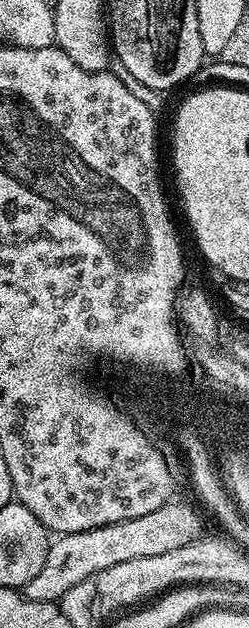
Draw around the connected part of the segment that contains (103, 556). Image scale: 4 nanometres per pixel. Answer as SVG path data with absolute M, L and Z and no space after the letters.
M171 499L156 511L140 515L140 519L55 536L50 543L48 559L44 559L44 567L40 567L36 579L24 586L26 597L33 601L57 602L64 591L76 587L80 579L88 579L88 575L96 575L96 571L104 571L104 567L116 567L116 563L128 563L128 559L137 557L164 555L164 551L176 551L176 547L184 547L203 536L201 515L188 502L178 500Z

